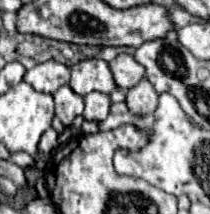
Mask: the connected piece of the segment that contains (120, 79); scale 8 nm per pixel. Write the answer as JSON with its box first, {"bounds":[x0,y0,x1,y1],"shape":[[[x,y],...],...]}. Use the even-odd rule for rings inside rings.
{"bounds":[110,54,144,90],"shape":[[[118,54],[110,62],[110,70],[114,74],[114,82],[124,90],[132,88],[144,78],[144,68],[130,54]]]}

